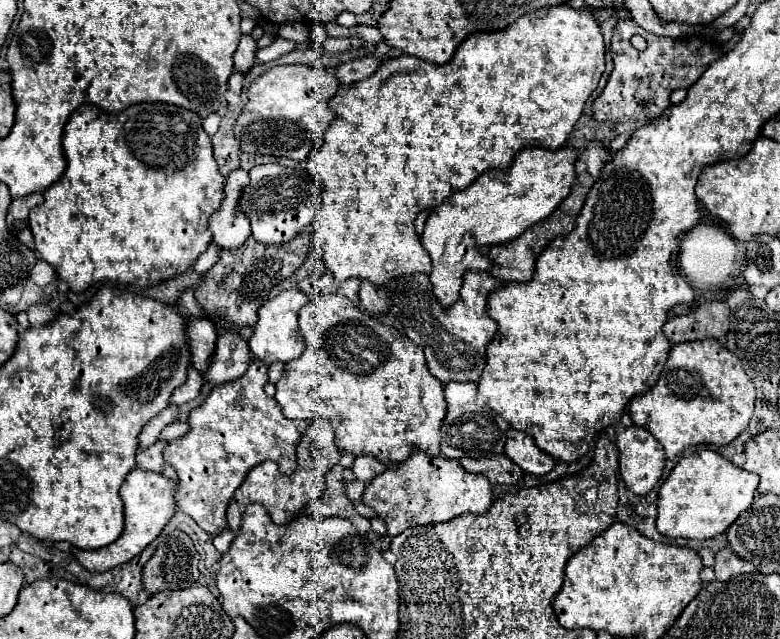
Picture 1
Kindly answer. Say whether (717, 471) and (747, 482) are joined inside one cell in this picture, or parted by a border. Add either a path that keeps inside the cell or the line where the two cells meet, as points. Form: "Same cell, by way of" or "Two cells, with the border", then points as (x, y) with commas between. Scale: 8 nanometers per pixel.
Same cell, by way of (734, 479)

